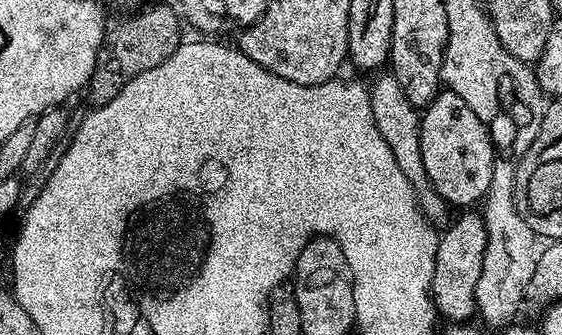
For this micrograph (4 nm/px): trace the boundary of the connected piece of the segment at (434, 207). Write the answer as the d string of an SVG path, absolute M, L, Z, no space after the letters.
M380 72L368 86L370 96L370 112L374 112L374 124L378 124L378 132L382 132L382 140L386 140L386 148L394 152L394 160L398 160L398 168L402 168L402 176L410 180L416 192L416 201L420 213L425 214L429 220L444 218L450 213L450 207L442 195L432 187L432 182L426 176L426 168L422 164L422 140L420 139L421 111L406 100L402 92L402 84L398 84L396 77L390 72Z

